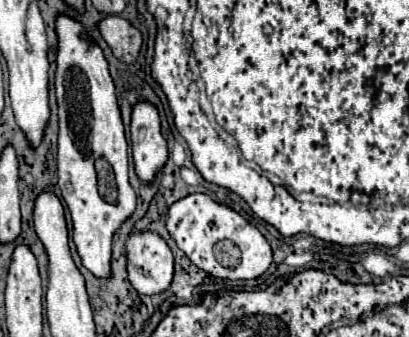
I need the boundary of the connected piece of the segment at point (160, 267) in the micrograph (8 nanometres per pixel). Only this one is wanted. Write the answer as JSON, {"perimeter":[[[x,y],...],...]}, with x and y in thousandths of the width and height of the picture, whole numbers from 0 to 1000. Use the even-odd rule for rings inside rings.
{"perimeter":[[[328,685],[308,709],[313,822],[347,875],[411,858],[425,810],[425,757],[411,721],[372,685]]]}

